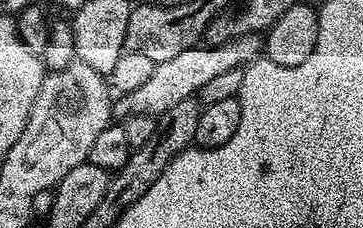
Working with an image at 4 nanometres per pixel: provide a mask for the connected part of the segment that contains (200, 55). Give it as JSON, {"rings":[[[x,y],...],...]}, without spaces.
{"rings":[[[260,34],[241,35],[238,39],[231,39],[229,42],[210,47],[208,45],[198,45],[191,49],[183,49],[176,57],[171,57],[171,61],[163,61],[156,64],[154,73],[139,89],[134,92],[118,94],[112,100],[113,115],[124,117],[126,115],[162,115],[171,105],[179,105],[179,101],[187,101],[194,98],[207,81],[227,73],[229,69],[236,67],[244,68],[246,65],[258,58],[263,51],[263,39]]]}

